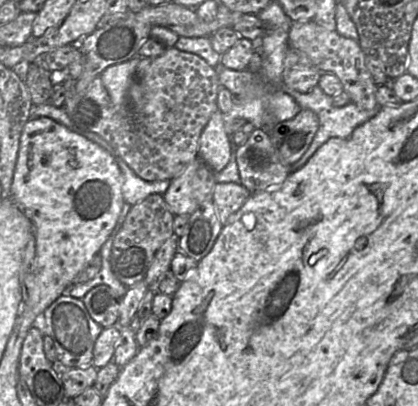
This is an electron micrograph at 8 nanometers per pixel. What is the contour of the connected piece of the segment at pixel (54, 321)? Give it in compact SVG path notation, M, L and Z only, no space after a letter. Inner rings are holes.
M64 293L45 309L35 326L53 339L62 368L85 368L92 364L94 344L103 327L92 319L82 299Z

